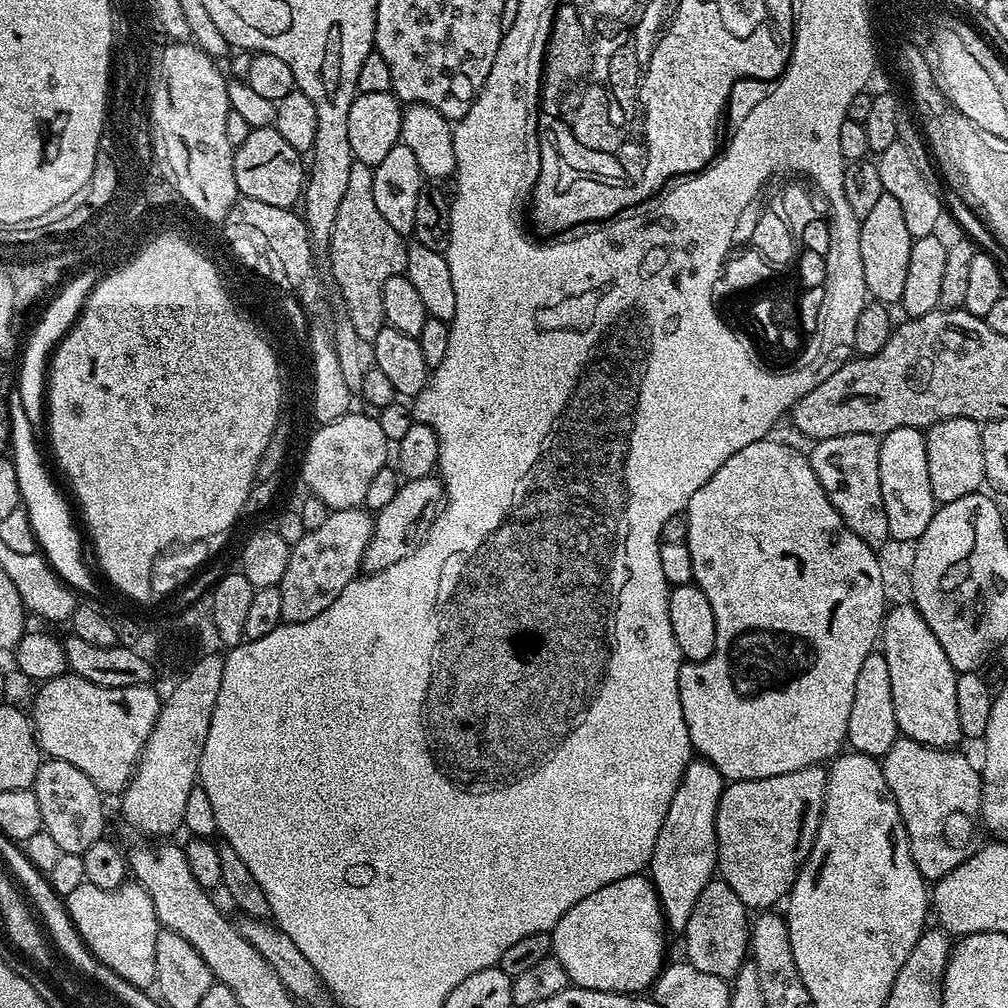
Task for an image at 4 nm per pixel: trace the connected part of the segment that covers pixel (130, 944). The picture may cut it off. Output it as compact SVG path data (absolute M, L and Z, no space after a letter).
M85 882L66 897L68 913L88 947L114 974L126 978L145 990L153 987L156 978L156 939L162 930L156 917L154 902L141 884L126 882L114 890L98 890Z

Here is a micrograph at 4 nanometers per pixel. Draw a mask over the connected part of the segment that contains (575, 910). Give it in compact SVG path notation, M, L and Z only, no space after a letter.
M647 875L627 876L618 882L610 882L610 886L602 886L602 890L594 890L594 894L582 898L578 906L570 906L562 918L552 927L551 955L562 962L562 970L566 970L569 981L575 987L589 988L595 992L618 992L621 994L644 994L653 987L660 978L665 967L664 932L666 921L660 909L660 899L656 887Z

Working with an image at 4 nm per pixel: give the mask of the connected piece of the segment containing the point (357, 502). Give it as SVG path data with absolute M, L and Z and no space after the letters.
M347 414L329 422L324 432L314 434L307 441L308 449L304 452L304 480L309 484L311 495L316 496L330 510L346 511L347 508L359 508L364 504L366 490L370 490L370 482L389 463L388 447L390 441L382 432L382 426L375 415L353 416Z

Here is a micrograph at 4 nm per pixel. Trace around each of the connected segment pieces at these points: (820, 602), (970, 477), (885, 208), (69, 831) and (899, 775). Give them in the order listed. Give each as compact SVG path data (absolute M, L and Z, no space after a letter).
M772 439L750 442L750 446L738 450L738 454L722 460L714 469L710 482L706 482L702 490L698 490L694 498L688 500L686 509L686 543L693 563L692 579L706 594L706 598L710 598L710 606L714 610L716 649L710 658L700 664L681 663L678 674L680 701L688 736L695 751L703 759L709 760L728 782L774 778L778 774L790 774L794 770L820 766L831 761L845 747L850 706L854 702L854 682L858 682L858 670L862 670L862 662L866 662L868 655L877 647L886 611L877 553L842 522L830 498L826 498L826 492L822 490L812 470L809 457Z
M946 418L924 432L926 470L930 474L930 490L937 505L966 498L985 487L980 430L981 425L970 418Z
M883 192L870 206L870 210L858 224L860 230L860 257L862 258L862 274L866 274L866 286L869 297L885 306L900 304L902 289L906 286L906 266L910 266L910 250L913 237L906 230L906 222L902 219L902 208L890 194Z
M45 759L31 789L38 798L38 808L42 810L43 831L48 832L54 842L58 842L61 852L83 856L90 846L94 846L94 842L105 839L105 797L98 786L94 786L94 782L90 782L90 778L78 770L78 766L70 766L70 762L61 760Z
M901 735L882 757L884 777L902 814L904 829L910 842L914 866L924 875L925 881L935 882L950 874L973 851L972 827L977 827L980 810L980 774L977 765L971 764L962 753L951 747L936 747Z

